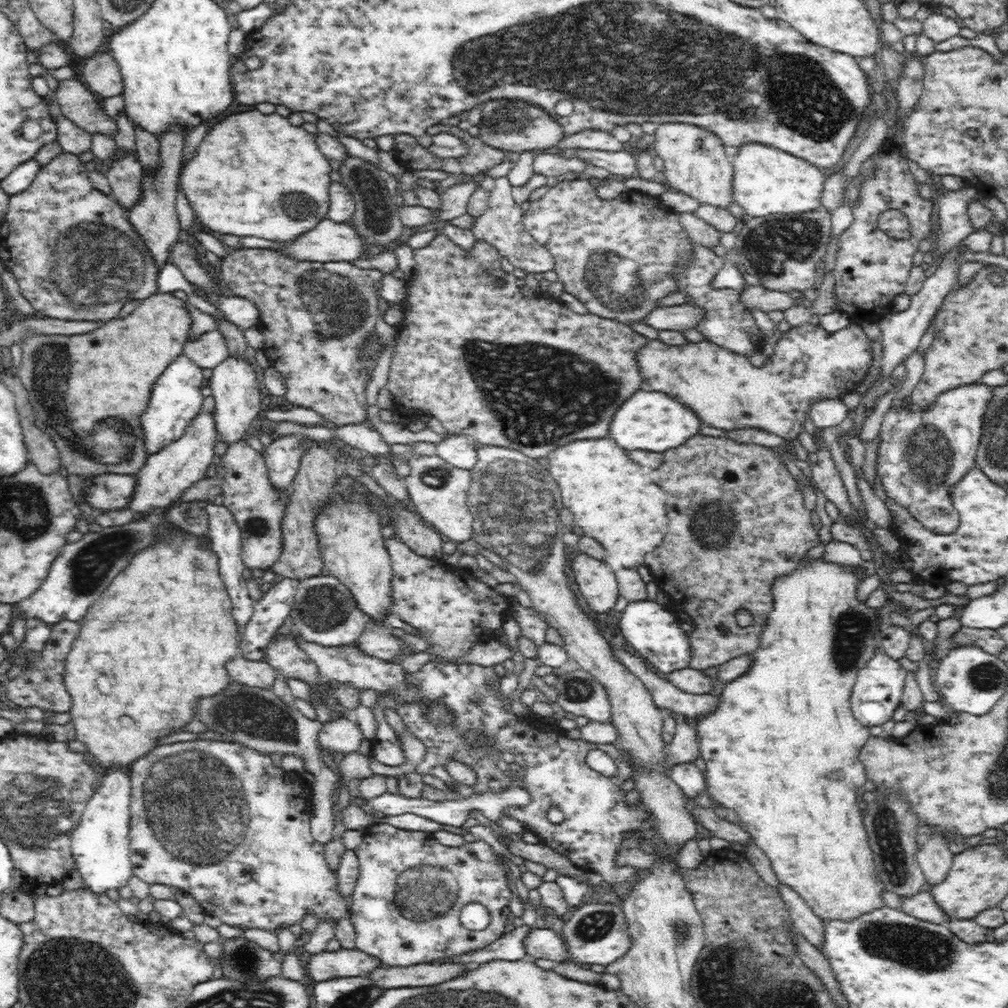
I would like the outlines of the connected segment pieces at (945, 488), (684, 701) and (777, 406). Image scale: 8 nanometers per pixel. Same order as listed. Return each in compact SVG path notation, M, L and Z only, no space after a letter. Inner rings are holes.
M978 382L958 386L958 390L946 390L946 394L938 398L938 406L934 406L934 410L926 409L926 414L922 414L922 409L914 410L913 402L908 399L902 405L891 406L883 415L875 458L877 480L887 496L909 510L913 518L933 534L953 534L958 529L960 522L951 501L951 487L976 466L975 456L984 432L985 411L992 398L993 390Z
M612 646L613 654L617 656L631 674L638 677L649 690L658 708L668 708L668 713L682 714L688 718L709 715L719 705L718 695L690 694L674 686L668 679L662 680L656 672L652 672L646 663L638 656L630 654L622 647Z
M804 323L800 327L792 327L784 333L782 340L777 342L774 348L774 356L766 366L756 368L750 364L745 355L726 350L712 341L704 340L698 343L687 343L683 346L666 345L659 339L649 339L636 355L636 364L644 381L652 386L652 390L666 393L672 398L690 406L700 421L722 428L722 430L734 430L734 428L761 428L772 434L777 434L786 440L796 440L796 436L804 430L804 420L809 423L810 402L818 398L840 398L848 392L848 382L860 382L869 372L872 364L872 346L866 332L860 324L853 323L848 328L829 333L818 325ZM802 362L805 365L803 374L794 375L793 365Z

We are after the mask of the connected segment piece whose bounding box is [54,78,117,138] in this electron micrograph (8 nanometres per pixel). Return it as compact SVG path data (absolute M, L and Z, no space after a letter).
M79 78L59 82L54 96L61 114L73 124L92 135L103 134L114 138L117 133L115 118L100 108L94 93L88 91Z

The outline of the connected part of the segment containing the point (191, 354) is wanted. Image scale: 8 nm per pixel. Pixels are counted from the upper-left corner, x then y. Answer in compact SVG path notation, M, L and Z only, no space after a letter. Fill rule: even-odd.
M213 330L199 336L193 341L188 341L183 346L183 352L187 358L200 368L211 368L218 366L229 357L229 348L224 335Z

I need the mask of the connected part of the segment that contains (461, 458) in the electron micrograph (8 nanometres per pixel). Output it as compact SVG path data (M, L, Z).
M448 434L435 445L435 454L458 468L472 469L476 464L477 449L471 437Z

